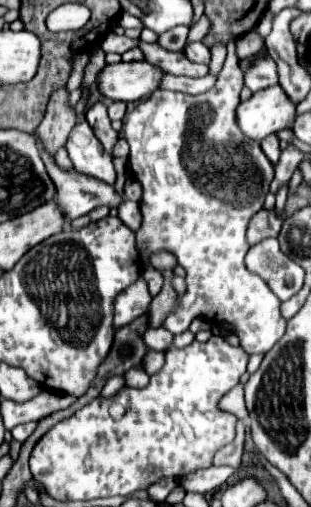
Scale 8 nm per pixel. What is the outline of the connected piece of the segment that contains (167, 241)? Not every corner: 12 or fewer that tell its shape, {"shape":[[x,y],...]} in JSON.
{"shape":[[236,39],[202,95],[126,113],[146,257],[186,293],[162,327],[228,323],[248,355],[284,335],[244,263],[274,167],[234,123]]}

